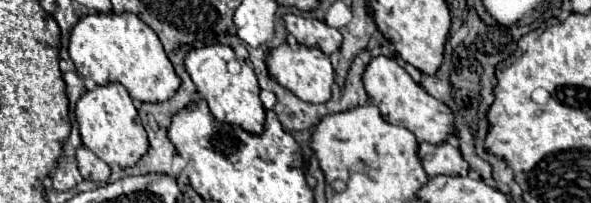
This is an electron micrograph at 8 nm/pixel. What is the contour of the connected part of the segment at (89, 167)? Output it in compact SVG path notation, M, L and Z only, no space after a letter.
M81 146L77 150L77 162L79 162L79 172L85 180L107 182L107 178L111 176L111 168L103 160L99 160L91 150L87 150L85 146Z

